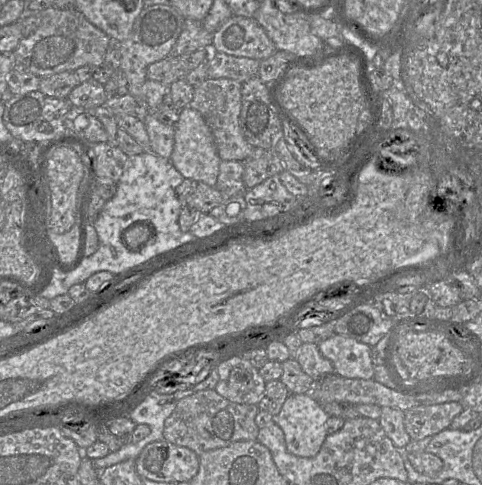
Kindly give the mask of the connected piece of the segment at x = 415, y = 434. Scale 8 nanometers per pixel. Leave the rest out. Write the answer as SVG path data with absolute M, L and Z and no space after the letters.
M448 402L435 405L417 406L405 411L405 430L412 441L419 441L428 436L434 436L450 427L452 420L463 411L459 402Z

